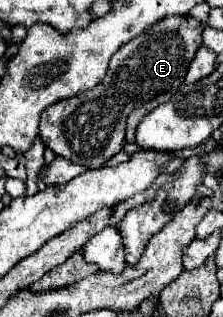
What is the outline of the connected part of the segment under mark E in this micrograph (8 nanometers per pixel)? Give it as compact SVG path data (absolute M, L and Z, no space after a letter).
M166 16L140 36L126 42L112 58L104 80L92 90L48 106L40 118L40 140L56 156L86 168L102 168L124 148L128 114L152 100L162 90L176 92L186 76L188 64L202 46L204 24L192 16Z

